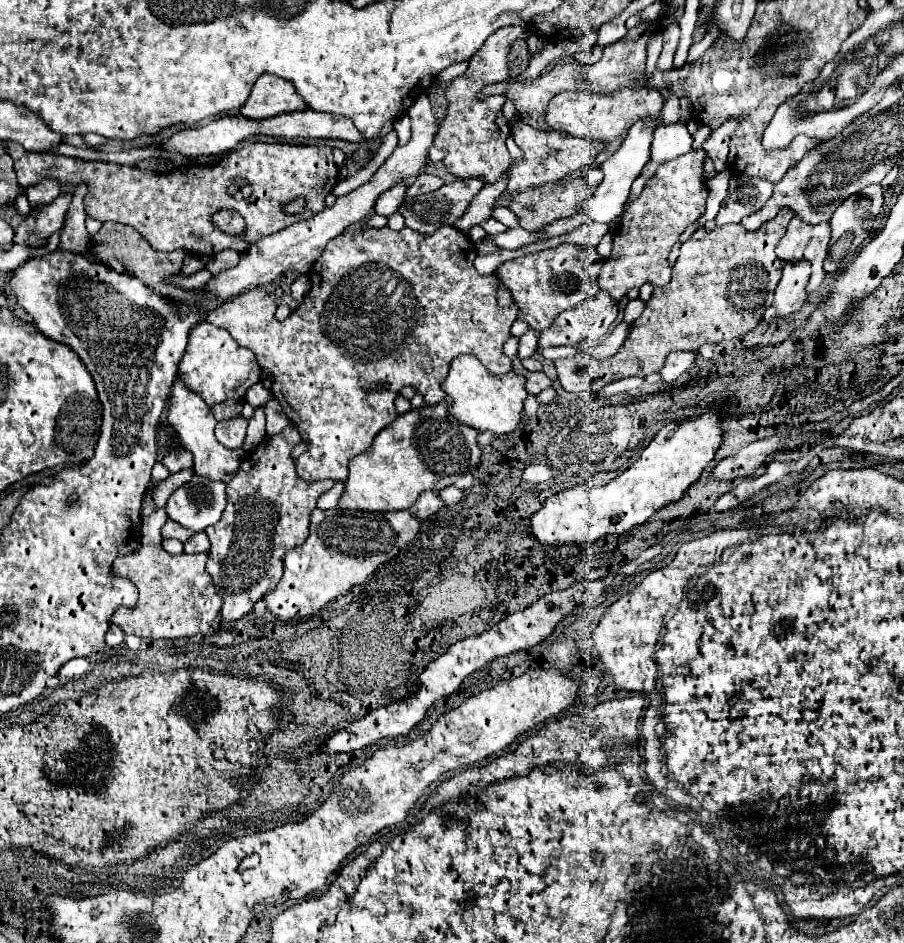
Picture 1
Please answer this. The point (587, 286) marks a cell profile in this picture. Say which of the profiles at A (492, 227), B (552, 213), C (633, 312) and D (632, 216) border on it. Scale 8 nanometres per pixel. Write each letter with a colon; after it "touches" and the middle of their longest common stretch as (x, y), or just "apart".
A: apart
B: apart
C: apart
D: touches (598, 276)

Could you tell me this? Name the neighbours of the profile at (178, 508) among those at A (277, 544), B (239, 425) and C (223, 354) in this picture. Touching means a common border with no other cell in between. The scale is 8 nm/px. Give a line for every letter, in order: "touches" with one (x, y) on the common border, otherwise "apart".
A: touches (223, 510)
B: apart
C: apart

